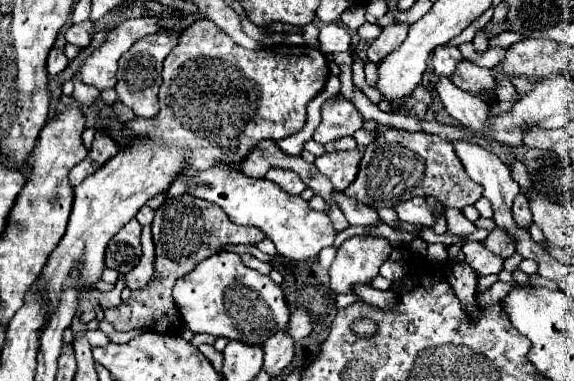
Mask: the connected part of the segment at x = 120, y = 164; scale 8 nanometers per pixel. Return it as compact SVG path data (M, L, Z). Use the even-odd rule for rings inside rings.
M195 20L193 26L189 26L177 46L171 50L171 54L165 58L165 68L163 68L163 84L159 88L159 104L161 104L161 112L151 118L151 120L141 120L141 118L133 118L129 122L125 122L125 134L133 136L135 142L133 146L135 148L121 148L117 156L113 156L105 166L101 166L101 170L97 170L95 174L91 174L85 182L81 182L77 188L75 188L75 202L73 202L73 212L71 212L71 218L69 218L69 226L67 226L67 232L65 236L61 238L61 242L55 246L55 250L51 252L51 258L49 258L49 264L45 266L45 270L41 272L39 276L39 284L47 288L47 298L49 298L49 316L53 314L53 310L57 310L57 302L59 302L59 294L61 294L61 286L69 274L69 268L77 266L77 262L81 260L81 288L79 292L85 292L85 290L91 290L89 284L93 282L99 282L101 280L101 272L105 268L103 264L103 256L105 256L105 248L107 248L107 242L113 238L113 234L117 234L117 230L129 222L141 206L145 206L145 202L157 194L163 194L165 190L169 190L169 186L173 184L173 180L185 170L185 168L193 168L193 170L207 170L207 168L213 168L215 164L233 164L233 162L241 162L243 158L247 158L251 154L251 150L261 142L261 140L281 140L281 138L287 138L295 132L299 132L307 120L307 104L309 100L313 100L327 84L327 78L329 78L329 66L327 66L327 58L321 54L321 50L317 48L311 48L311 46L305 46L305 48L295 48L295 46L275 46L275 48L263 48L263 50L245 50L241 48L239 44L235 44L221 28L217 28L211 20Z

